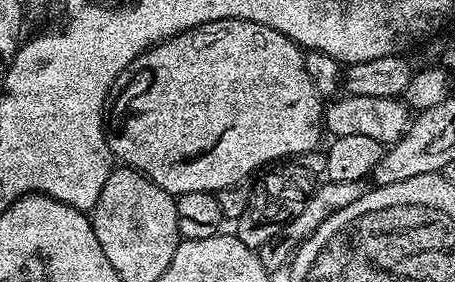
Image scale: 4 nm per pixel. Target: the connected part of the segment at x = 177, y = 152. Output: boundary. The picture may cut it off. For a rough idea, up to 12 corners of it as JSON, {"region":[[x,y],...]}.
{"region":[[203,23],[139,54],[110,154],[217,194],[322,144],[305,53]]}

